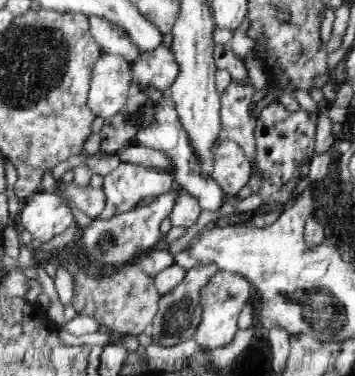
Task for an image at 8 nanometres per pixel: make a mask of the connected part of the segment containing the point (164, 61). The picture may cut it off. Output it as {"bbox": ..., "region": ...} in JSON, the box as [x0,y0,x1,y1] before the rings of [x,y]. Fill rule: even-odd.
{"bbox":[131,47,180,92],"region":[[[156,47],[146,55],[139,55],[131,69],[133,92],[142,88],[166,90],[172,86],[180,73],[172,47]]]}

